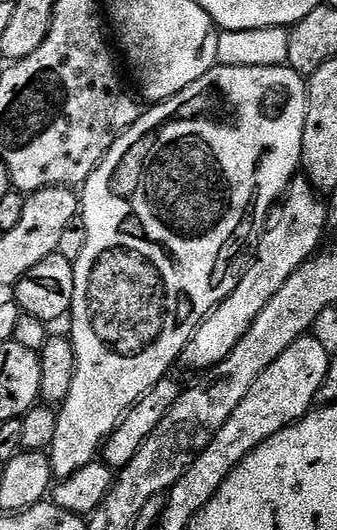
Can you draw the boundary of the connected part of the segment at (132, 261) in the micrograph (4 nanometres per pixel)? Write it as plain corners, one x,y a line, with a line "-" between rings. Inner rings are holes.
216,65
200,81
188,85
176,97
166,99
163,103
155,103
143,110
133,125
108,149
104,161
88,177
88,181
80,188
80,218
86,226
88,245
84,245
84,253
74,265
74,296
68,322
70,331
68,338
74,344
76,353
76,373
72,377
72,389
68,389
68,397
57,408
56,437
48,449
50,464
54,470
55,480
67,479
76,473
76,469
84,469
84,465
95,462
99,458
102,444
113,433
118,422
126,416
127,411
138,402
138,399
152,385
171,374
170,366
177,364
182,358
182,351
188,345
192,333
196,333
206,314
240,281
242,272
247,266
246,250
251,250
260,229
265,228
272,208
286,194
291,179
300,171
301,138
304,135
307,103
307,80
297,75
289,65
280,67
224,67

